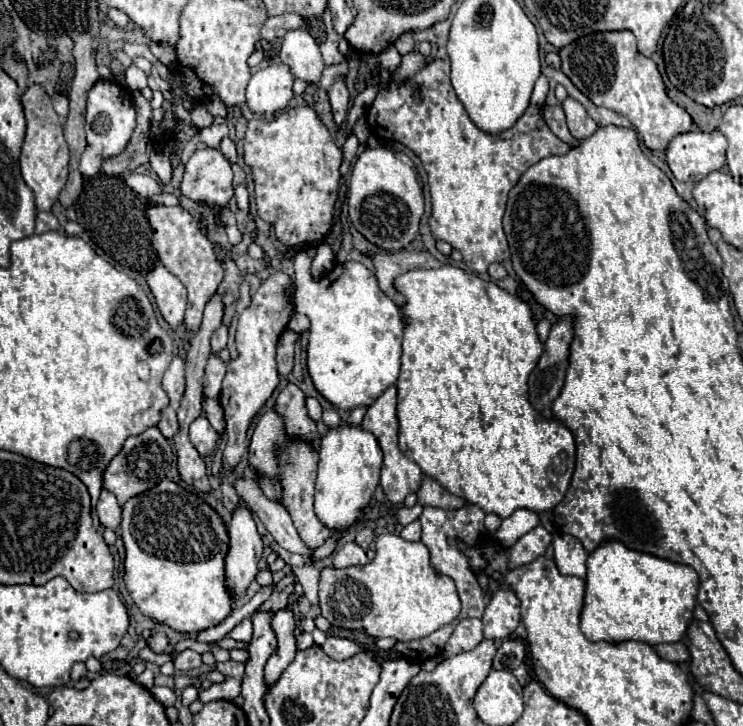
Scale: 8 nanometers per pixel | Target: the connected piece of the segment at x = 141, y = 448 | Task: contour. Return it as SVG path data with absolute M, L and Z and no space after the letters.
M156 426L146 428L142 434L138 436L130 436L122 450L110 460L108 468L102 474L102 486L112 492L118 498L118 504L124 506L126 500L130 500L132 496L146 492L148 488L156 486L160 480L166 478L166 472L170 470L172 464L172 446L170 442L162 436L162 432Z

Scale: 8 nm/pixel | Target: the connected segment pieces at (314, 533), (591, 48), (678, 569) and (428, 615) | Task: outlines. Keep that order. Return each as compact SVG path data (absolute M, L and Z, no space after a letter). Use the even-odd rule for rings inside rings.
M268 410L260 422L256 424L256 430L252 434L250 440L250 454L248 454L248 462L256 468L258 474L268 476L268 478L278 478L282 482L284 488L284 496L282 496L282 506L288 510L300 538L310 546L310 548L318 548L326 542L326 538L332 534L328 528L324 528L316 514L314 514L314 474L316 474L316 460L318 454L316 450L298 438L290 438L284 430L284 422L280 418L280 414L276 414L274 410Z
M632 32L590 34L560 48L558 54L562 58L564 74L578 86L578 90L596 106L606 106L626 116L646 148L666 150L674 136L692 130L690 114L668 98L656 62L638 52Z
M604 540L586 560L586 596L580 628L588 640L640 640L650 646L678 642L686 636L698 594L698 574L678 562L636 552L620 540Z
M382 534L376 540L376 556L366 566L350 568L322 568L318 584L318 602L322 616L334 626L344 630L364 630L372 638L394 638L410 642L432 634L434 630L450 624L460 614L460 598L456 586L448 576L436 576L428 564L428 548L422 542L406 542L398 534Z

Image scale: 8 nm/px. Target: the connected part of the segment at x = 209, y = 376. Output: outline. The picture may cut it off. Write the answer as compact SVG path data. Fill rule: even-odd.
M212 354L208 358L206 372L204 372L204 394L206 394L206 398L218 398L224 374L226 374L226 364L216 354Z

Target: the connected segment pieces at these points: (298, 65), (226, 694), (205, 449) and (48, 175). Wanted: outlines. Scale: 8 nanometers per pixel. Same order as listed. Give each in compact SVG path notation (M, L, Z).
M302 28L286 32L282 40L282 48L280 48L280 60L290 68L290 74L294 78L310 82L310 84L320 82L324 60L310 32Z
M228 678L219 684L213 684L208 689L199 688L198 699L203 703L208 703L213 700L233 700L241 692L241 681L236 678Z
M198 416L192 424L190 424L190 442L194 444L194 448L206 456L212 454L214 446L218 440L218 432L210 426L210 422L204 416Z
M34 84L24 92L22 106L26 112L26 122L28 122L26 138L24 138L24 146L22 146L22 156L20 156L22 178L34 192L36 208L38 210L52 210L52 206L58 200L58 194L64 188L66 178L68 178L68 144L62 134L60 118L54 112L52 100L46 94L46 88L42 84Z

